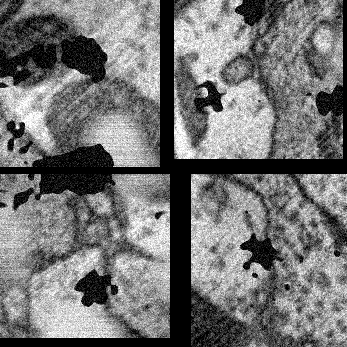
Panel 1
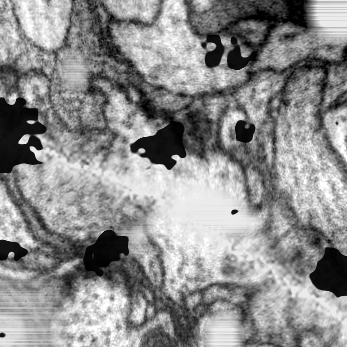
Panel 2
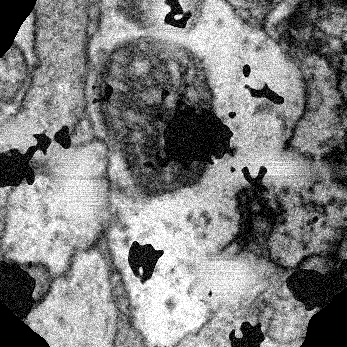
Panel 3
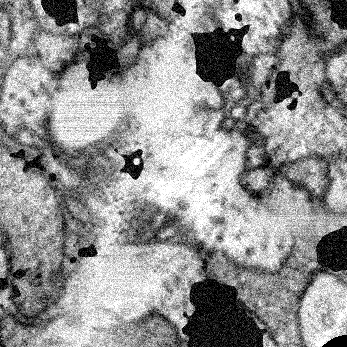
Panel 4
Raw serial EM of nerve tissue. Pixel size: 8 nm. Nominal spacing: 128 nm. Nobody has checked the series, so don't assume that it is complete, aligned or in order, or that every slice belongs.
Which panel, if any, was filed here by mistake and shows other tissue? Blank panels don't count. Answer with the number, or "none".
none

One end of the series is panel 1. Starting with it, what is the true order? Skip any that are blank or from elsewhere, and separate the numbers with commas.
1, 3, 4, 2

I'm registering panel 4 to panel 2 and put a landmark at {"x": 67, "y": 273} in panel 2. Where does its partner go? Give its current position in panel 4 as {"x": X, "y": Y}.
{"x": 274, "y": 51}

